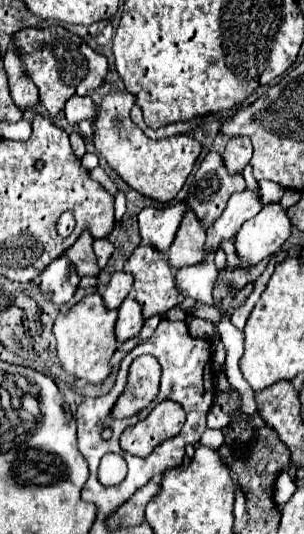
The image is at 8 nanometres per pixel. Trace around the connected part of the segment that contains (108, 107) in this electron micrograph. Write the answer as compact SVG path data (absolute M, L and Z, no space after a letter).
M127 91L107 93L99 105L93 123L93 143L97 151L107 159L109 167L115 169L117 175L129 187L133 187L145 197L157 199L161 203L169 203L181 191L203 147L197 139L189 135L175 135L159 141L149 139L129 117L133 105L135 105L135 97L129 95Z

